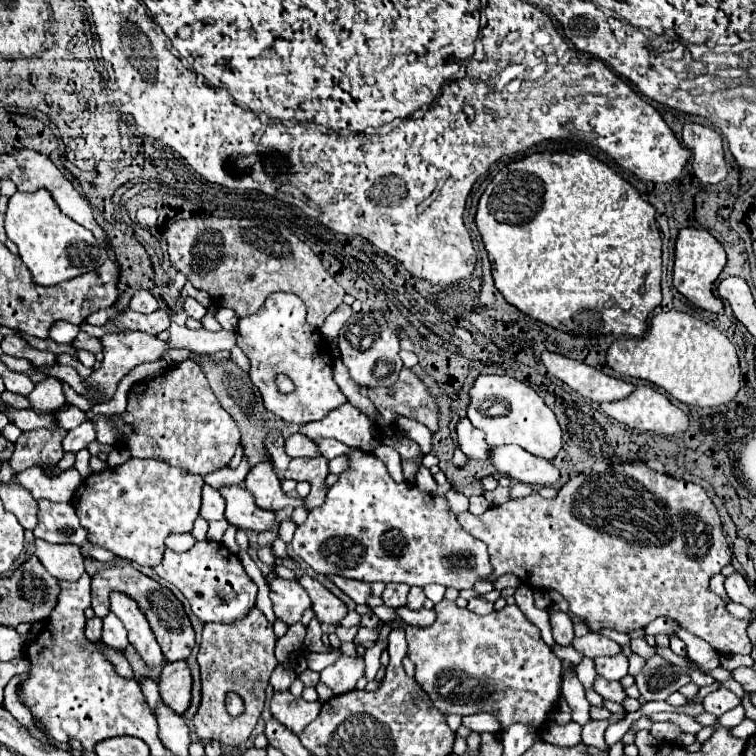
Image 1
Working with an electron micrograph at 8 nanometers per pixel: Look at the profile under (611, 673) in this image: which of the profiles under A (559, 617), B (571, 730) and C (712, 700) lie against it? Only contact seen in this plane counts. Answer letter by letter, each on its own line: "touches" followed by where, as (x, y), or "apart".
A: apart
B: apart
C: apart

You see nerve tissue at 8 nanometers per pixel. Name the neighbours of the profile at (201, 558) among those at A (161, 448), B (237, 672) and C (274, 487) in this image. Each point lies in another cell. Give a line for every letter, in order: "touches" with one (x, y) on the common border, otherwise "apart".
A: apart
B: touches (231, 622)
C: apart

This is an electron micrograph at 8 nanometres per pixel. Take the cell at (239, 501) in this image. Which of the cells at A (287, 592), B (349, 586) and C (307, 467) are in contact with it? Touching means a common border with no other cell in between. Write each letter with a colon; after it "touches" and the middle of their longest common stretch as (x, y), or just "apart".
A: apart
B: apart
C: apart

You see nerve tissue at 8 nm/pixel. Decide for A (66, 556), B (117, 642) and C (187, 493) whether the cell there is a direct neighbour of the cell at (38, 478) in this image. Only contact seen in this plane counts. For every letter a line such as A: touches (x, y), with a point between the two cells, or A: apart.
A: apart
B: apart
C: touches (76, 489)

